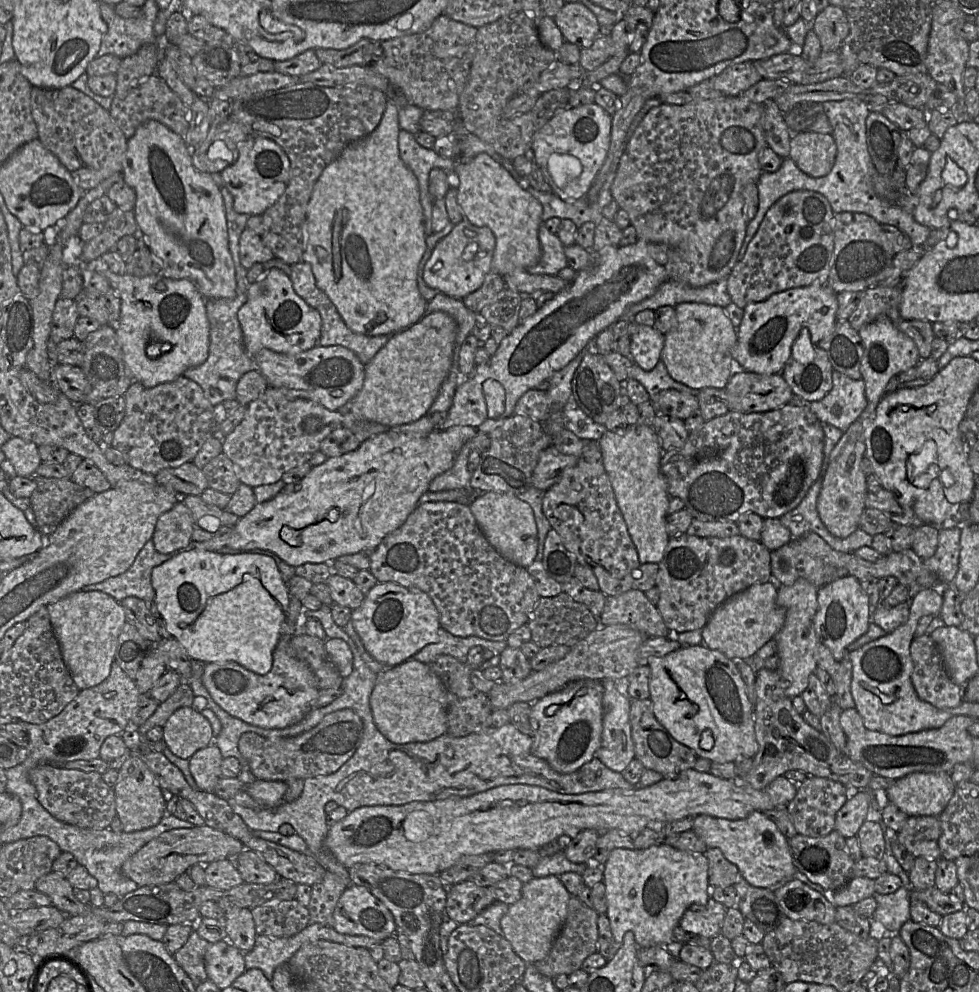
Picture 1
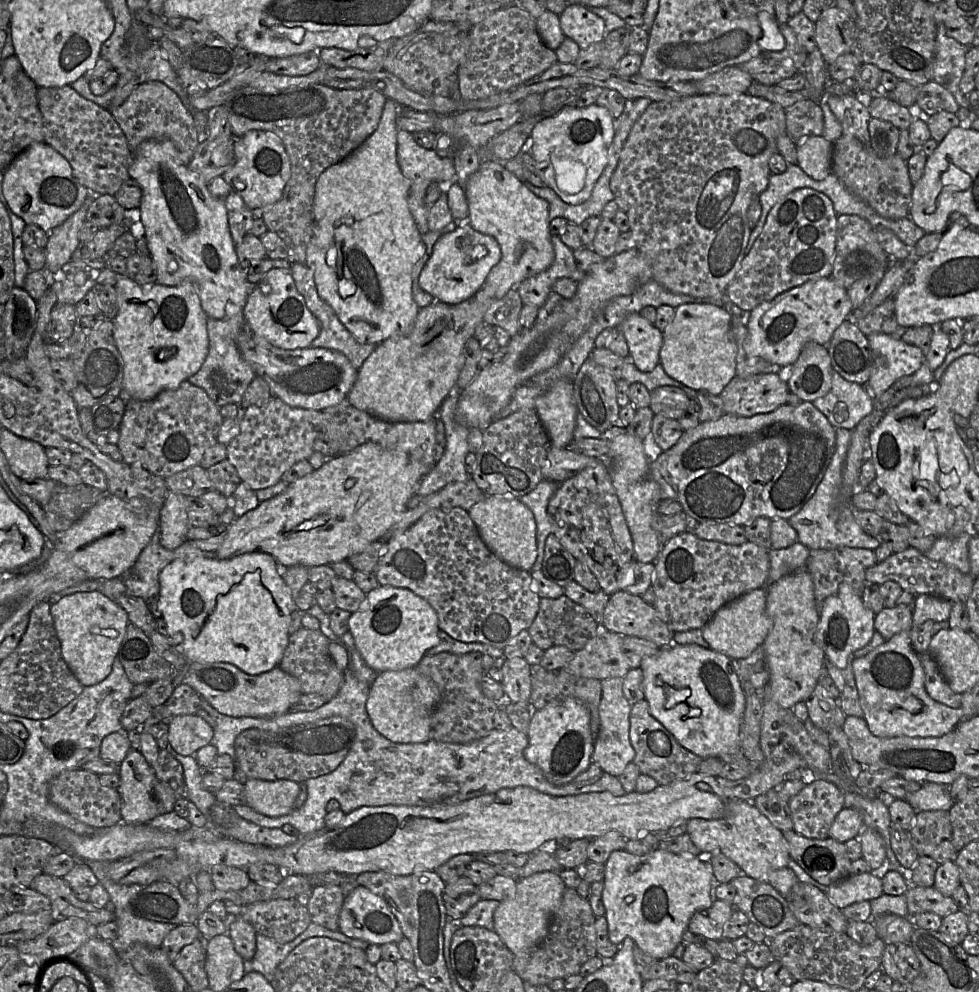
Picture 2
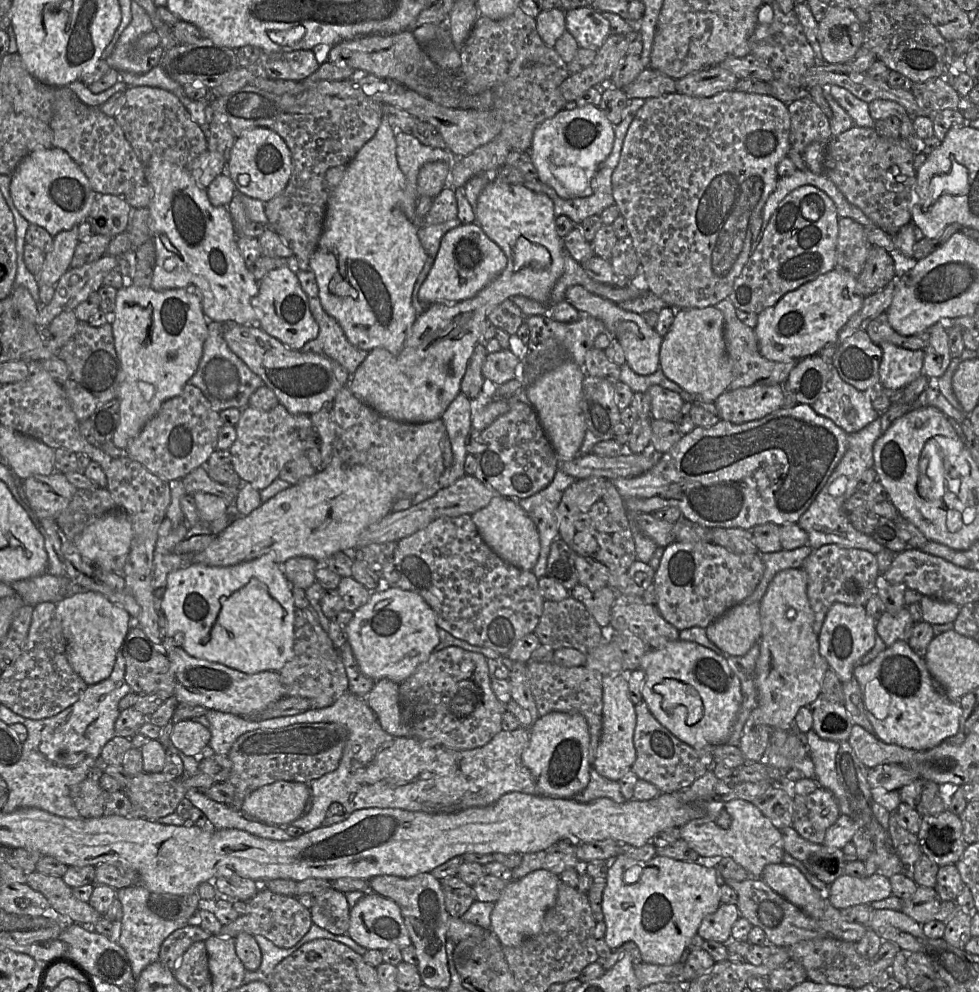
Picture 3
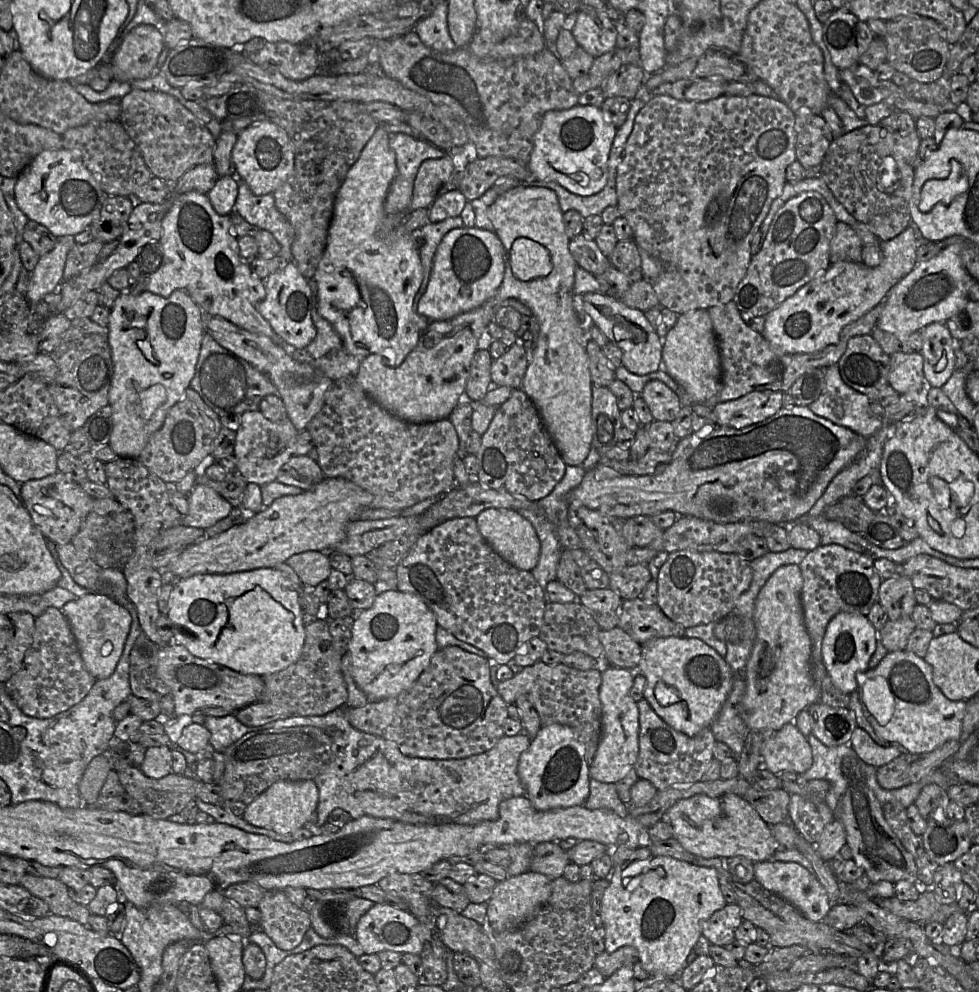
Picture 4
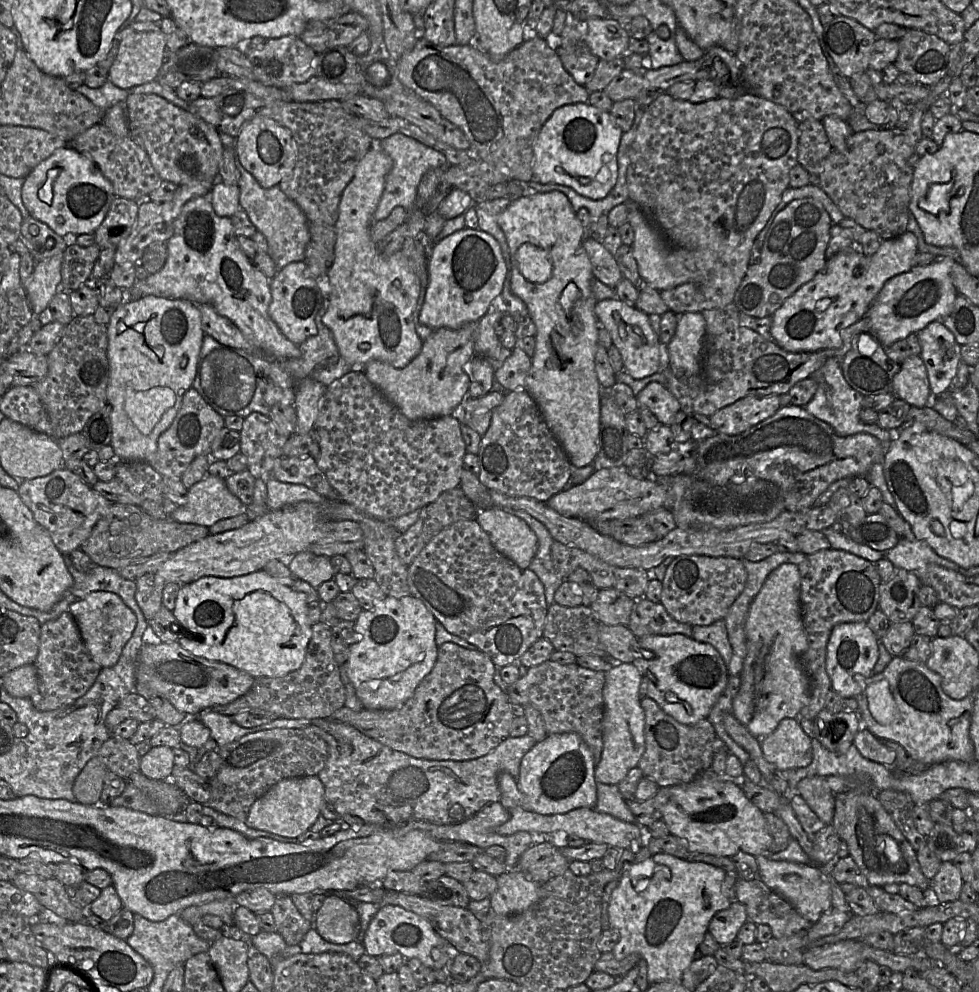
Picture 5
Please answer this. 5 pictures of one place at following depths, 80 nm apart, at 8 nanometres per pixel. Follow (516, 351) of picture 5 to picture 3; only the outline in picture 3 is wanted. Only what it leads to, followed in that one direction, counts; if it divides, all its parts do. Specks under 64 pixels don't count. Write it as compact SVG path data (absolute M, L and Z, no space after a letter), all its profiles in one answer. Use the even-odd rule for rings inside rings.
M509 347L488 353L482 366L482 374L495 385L501 385L514 379L521 366L520 358Z

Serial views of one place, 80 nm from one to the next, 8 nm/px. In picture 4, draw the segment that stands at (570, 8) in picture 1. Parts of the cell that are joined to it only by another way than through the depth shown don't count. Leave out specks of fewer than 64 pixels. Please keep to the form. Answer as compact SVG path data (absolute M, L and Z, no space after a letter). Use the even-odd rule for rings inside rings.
M578 11L571 32L577 44L595 58L616 47L617 29L605 15Z

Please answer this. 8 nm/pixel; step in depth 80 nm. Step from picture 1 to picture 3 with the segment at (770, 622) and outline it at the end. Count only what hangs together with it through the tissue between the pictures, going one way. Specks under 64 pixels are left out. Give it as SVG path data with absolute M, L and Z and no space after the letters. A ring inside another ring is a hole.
M760 602L739 603L730 608L705 629L709 640L725 654L729 656L743 656L757 641L760 643L762 632Z

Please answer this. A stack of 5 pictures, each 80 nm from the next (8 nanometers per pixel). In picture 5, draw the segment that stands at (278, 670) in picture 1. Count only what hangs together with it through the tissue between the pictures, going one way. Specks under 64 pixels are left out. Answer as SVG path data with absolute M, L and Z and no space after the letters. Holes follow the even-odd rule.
M171 641L157 645L143 643L137 659L136 682L164 695L178 711L197 717L206 708L229 704L246 694L254 678L226 663L195 656L177 641Z

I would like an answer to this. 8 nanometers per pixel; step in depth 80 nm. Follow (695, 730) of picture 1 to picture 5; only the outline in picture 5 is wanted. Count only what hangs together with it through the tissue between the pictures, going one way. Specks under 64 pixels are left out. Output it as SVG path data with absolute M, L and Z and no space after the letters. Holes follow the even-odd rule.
M682 634L647 635L637 638L637 641L639 651L632 664L647 684L645 696L654 700L667 715L681 724L693 725L707 719L728 683L728 668L719 652L708 643L698 642Z

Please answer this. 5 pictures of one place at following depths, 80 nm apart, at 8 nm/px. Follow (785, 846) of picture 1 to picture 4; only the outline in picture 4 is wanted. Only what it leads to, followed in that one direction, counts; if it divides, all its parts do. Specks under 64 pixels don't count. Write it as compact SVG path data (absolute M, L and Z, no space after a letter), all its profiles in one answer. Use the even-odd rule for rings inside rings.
M699 794L679 800L668 809L666 819L681 845L702 858L744 856L757 863L770 860L776 852L770 825L745 798L735 794L716 798Z

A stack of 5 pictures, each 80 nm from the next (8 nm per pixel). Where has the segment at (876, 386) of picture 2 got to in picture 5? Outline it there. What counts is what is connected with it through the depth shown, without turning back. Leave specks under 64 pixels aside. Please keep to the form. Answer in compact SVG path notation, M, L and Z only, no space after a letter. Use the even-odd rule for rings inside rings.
M919 355L908 357L901 363L899 372L893 378L893 393L896 398L902 399L911 406L926 407L932 394L927 370Z

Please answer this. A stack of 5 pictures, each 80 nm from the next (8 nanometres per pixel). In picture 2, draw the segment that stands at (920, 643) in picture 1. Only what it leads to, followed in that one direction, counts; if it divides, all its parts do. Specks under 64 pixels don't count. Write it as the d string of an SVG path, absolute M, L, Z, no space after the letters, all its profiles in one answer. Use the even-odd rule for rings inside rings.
M929 652L918 654L924 671L924 684L928 695L951 708L961 707L962 694L955 693L948 685Z

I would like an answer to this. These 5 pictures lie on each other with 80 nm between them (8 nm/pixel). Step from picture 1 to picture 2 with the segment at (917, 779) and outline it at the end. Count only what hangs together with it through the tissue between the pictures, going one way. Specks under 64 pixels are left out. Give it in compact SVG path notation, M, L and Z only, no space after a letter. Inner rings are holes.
M925 782L919 790L907 797L907 802L916 812L930 810L949 811L953 805L949 785Z

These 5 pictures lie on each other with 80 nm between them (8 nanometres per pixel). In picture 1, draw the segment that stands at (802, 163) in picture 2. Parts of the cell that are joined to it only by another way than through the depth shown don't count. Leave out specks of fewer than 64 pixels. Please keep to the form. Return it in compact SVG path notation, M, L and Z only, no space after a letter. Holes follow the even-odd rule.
M811 131L795 133L790 139L789 157L807 175L819 178L827 175L836 158L832 135Z

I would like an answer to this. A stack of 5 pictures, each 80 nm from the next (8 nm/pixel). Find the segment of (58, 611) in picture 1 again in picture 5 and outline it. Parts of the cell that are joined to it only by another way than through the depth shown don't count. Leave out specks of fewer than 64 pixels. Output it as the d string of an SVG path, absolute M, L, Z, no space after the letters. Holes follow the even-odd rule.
M106 591L90 593L85 599L70 604L68 611L73 616L93 661L101 668L114 666L136 627L135 613L120 596Z

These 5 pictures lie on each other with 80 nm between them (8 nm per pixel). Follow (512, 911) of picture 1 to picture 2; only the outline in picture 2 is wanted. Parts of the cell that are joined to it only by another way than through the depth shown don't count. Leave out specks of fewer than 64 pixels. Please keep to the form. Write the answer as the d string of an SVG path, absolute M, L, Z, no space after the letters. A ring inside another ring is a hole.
M538 872L517 880L515 894L500 902L493 914L495 932L514 955L530 955L548 934L553 915L561 906L566 886L559 873Z

